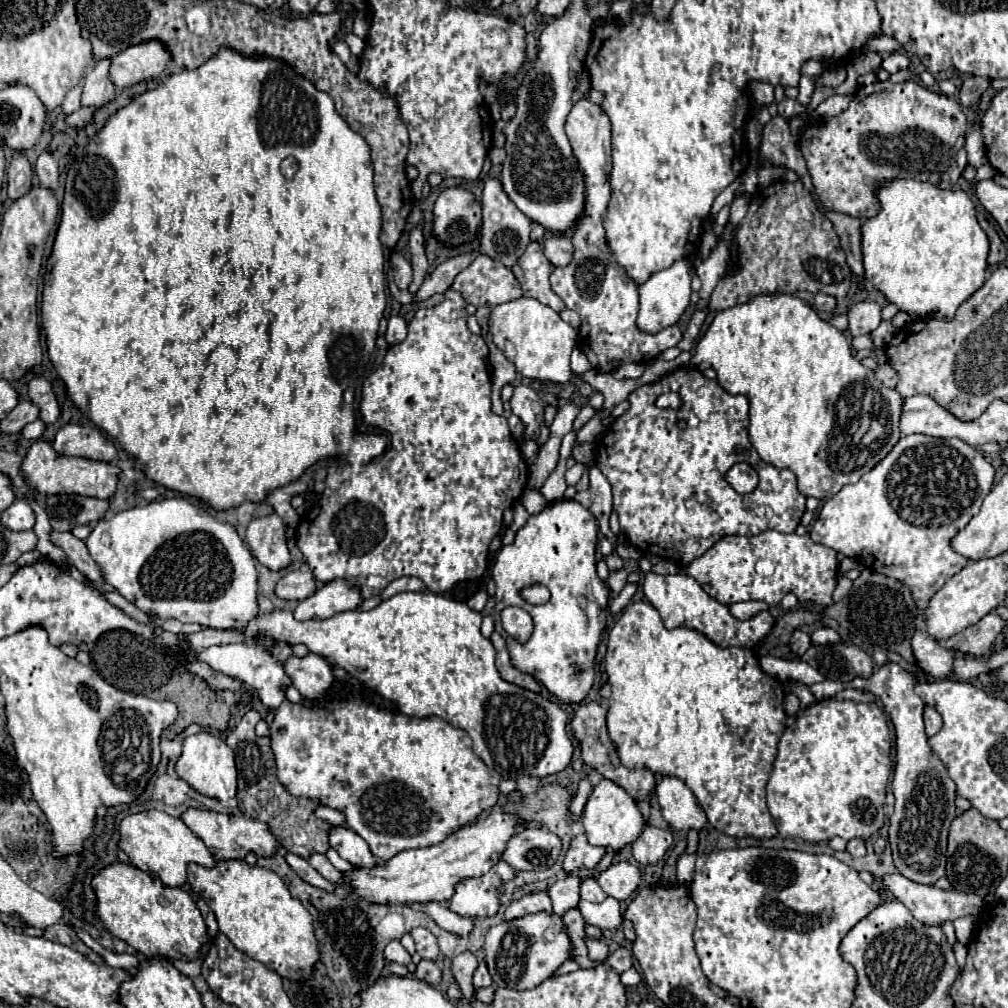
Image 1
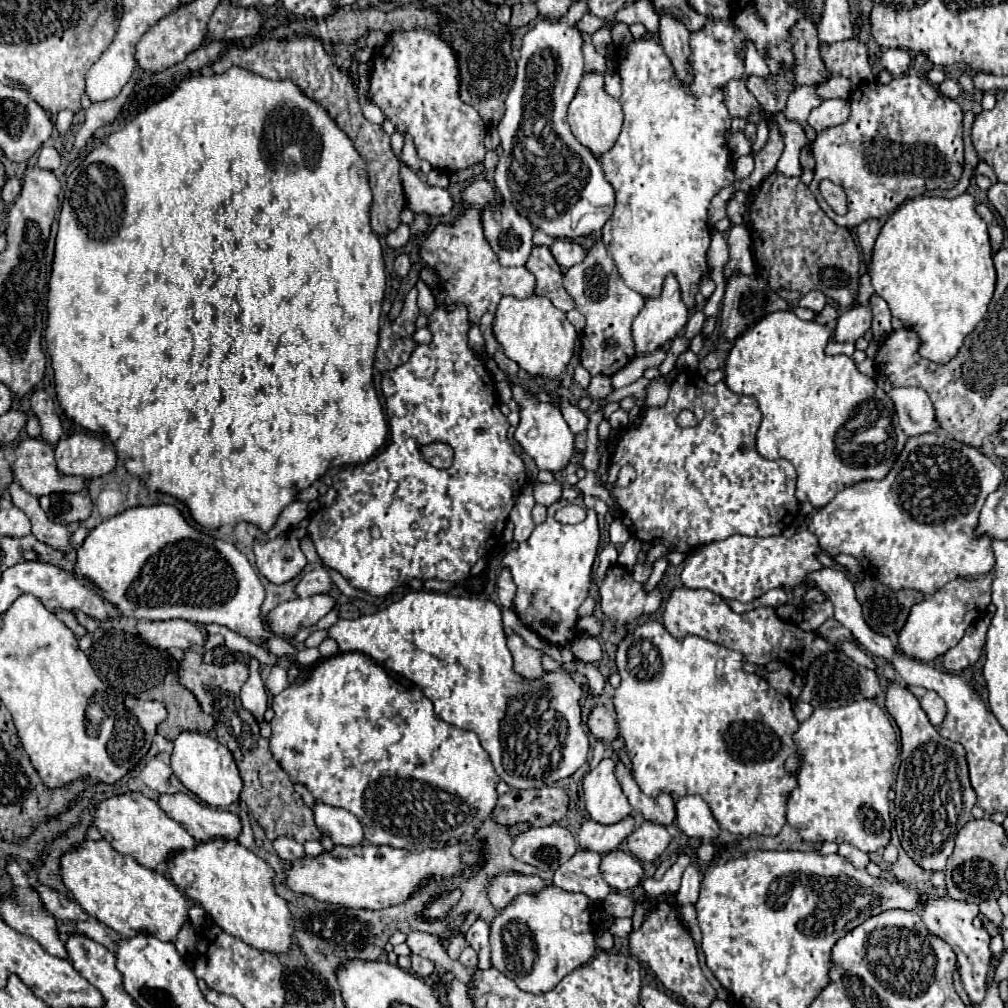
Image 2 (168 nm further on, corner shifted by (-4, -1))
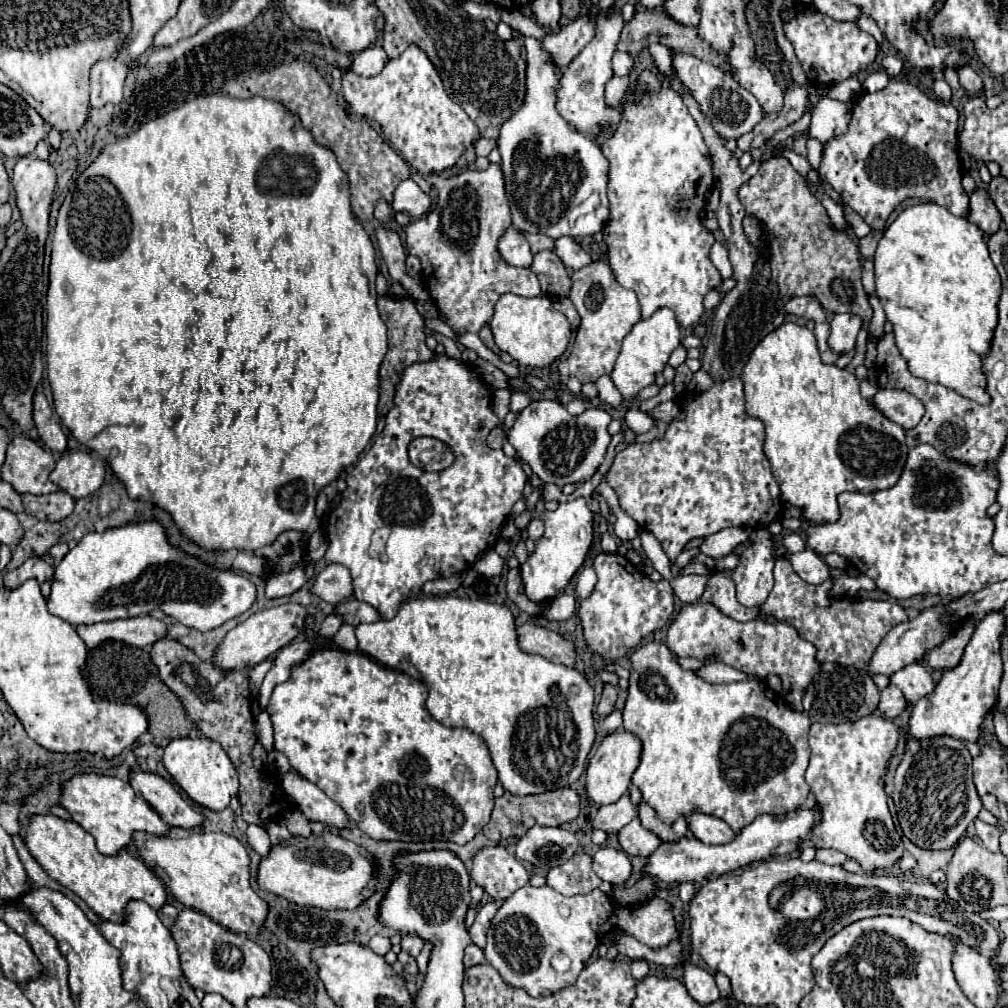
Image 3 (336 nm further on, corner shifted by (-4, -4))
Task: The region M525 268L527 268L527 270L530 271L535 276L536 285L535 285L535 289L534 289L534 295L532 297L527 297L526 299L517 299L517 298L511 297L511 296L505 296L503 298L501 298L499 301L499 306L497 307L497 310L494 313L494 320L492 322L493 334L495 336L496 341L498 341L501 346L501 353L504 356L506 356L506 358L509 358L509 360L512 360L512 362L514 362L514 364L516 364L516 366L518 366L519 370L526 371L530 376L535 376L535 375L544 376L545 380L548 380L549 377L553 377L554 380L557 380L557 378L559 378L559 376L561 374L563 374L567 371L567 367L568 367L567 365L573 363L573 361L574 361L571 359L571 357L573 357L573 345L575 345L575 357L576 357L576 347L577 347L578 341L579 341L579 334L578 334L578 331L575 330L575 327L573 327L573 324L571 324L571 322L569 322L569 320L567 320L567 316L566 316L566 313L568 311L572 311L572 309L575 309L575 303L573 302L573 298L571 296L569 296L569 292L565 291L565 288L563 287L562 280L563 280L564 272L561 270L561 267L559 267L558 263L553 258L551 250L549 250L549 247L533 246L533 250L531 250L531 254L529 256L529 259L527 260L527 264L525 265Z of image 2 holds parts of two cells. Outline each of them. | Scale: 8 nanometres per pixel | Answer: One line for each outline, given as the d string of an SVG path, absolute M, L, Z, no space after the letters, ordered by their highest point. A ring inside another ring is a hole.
M533 246L525 268L535 276L535 295L547 297L564 313L575 309L573 298L565 291L562 284L564 272L553 258L549 247Z
M533 295L532 297L527 297L526 299L517 299L515 297L511 296L505 296L500 299L499 306L497 307L497 310L494 313L494 320L492 322L492 328L493 328L493 334L495 336L496 341L499 342L501 346L501 353L506 356L506 358L509 358L509 360L512 360L516 366L518 366L519 370L526 371L530 376L540 375L544 376L545 380L548 380L549 377L553 377L554 380L557 380L559 376L567 371L567 365L573 363L574 360L571 359L573 357L573 345L575 345L575 357L576 357L576 347L578 345L579 341L579 334L578 331L575 330L575 327L573 327L573 324L567 320L566 313L564 311L560 311L560 309L557 309L547 299L547 297L538 297L537 295Z

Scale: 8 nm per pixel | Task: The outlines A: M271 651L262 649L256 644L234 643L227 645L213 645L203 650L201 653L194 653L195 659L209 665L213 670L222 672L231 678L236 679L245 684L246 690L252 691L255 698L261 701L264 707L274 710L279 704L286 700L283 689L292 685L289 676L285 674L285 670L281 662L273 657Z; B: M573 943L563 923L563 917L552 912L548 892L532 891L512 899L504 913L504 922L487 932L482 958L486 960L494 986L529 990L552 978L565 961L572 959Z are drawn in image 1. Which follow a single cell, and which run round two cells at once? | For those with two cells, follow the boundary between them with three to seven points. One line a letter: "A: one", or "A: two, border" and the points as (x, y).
A: one
B: two, border (551, 912), (547, 910), (536, 911), (504, 920)

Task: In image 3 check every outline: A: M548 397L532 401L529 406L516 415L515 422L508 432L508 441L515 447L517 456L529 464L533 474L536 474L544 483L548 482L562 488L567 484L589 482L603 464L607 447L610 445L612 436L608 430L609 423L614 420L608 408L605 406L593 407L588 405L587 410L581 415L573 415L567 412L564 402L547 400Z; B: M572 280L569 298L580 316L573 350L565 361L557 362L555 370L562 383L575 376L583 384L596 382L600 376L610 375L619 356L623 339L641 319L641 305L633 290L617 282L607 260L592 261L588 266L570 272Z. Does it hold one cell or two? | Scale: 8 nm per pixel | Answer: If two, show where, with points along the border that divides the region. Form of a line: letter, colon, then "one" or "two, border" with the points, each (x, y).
A: one
B: one

